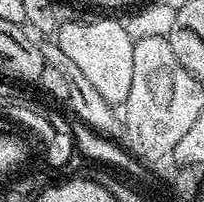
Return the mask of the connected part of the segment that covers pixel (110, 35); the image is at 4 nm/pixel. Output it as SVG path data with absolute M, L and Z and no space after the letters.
M104 18L108 19L92 19L89 23L61 22L54 39L108 103L123 105L130 93L130 81L134 79L134 36L123 22L116 20L119 18Z

